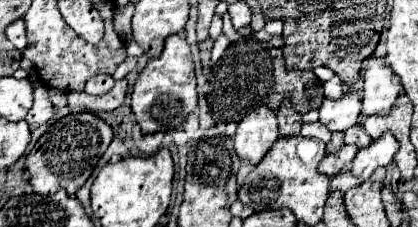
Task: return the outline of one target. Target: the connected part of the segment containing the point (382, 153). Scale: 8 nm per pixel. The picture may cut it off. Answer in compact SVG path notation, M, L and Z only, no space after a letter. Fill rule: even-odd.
M385 133L379 141L373 141L365 149L359 149L351 163L353 177L357 177L359 181L367 181L379 167L385 167L387 163L391 163L397 149L399 149L399 143L391 133Z

